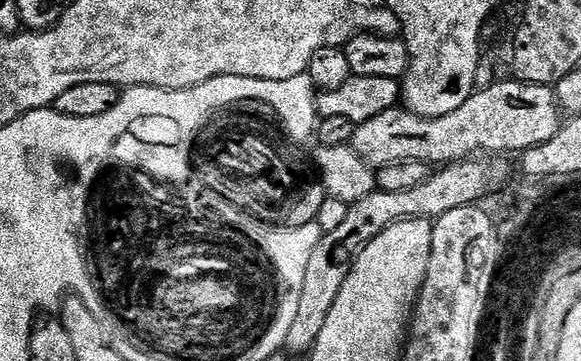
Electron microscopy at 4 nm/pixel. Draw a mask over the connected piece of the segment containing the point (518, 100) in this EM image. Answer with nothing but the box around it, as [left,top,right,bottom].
[350,79,562,171]

